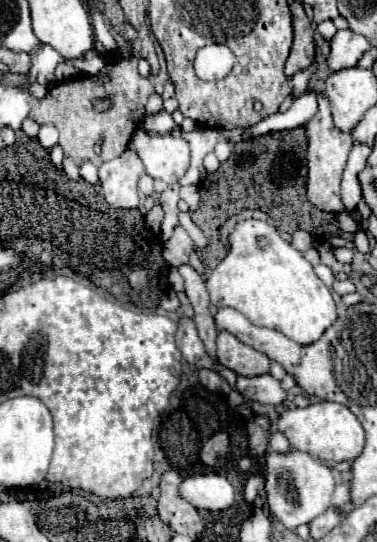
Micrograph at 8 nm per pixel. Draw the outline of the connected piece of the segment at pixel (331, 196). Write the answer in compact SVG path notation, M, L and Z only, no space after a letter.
M317 94L319 110L317 114L305 124L305 134L307 134L307 196L309 202L325 212L341 212L343 202L341 202L341 176L343 168L347 164L347 154L353 146L353 136L345 134L341 130L333 130L333 118L329 112L329 102L325 94Z

